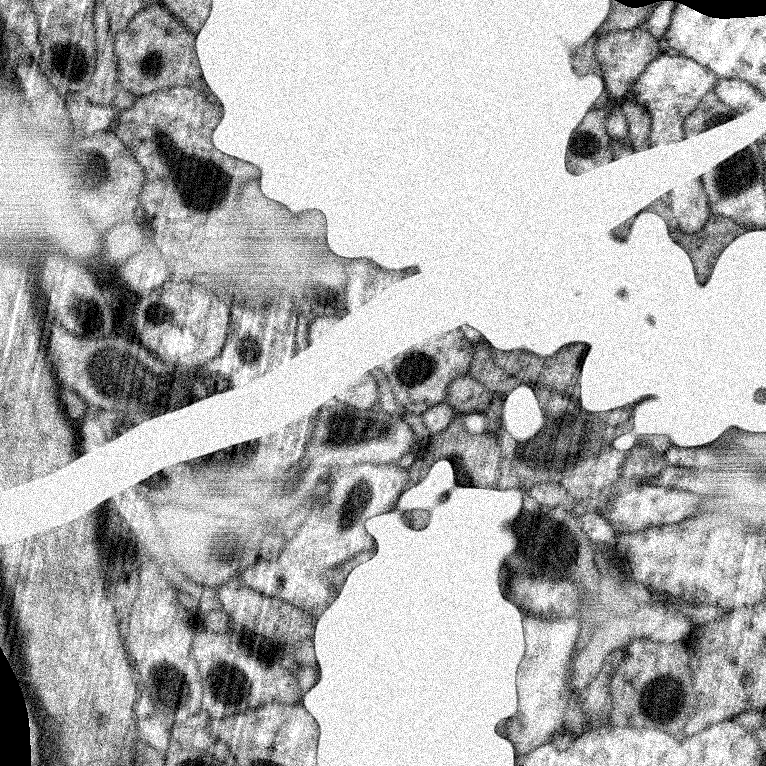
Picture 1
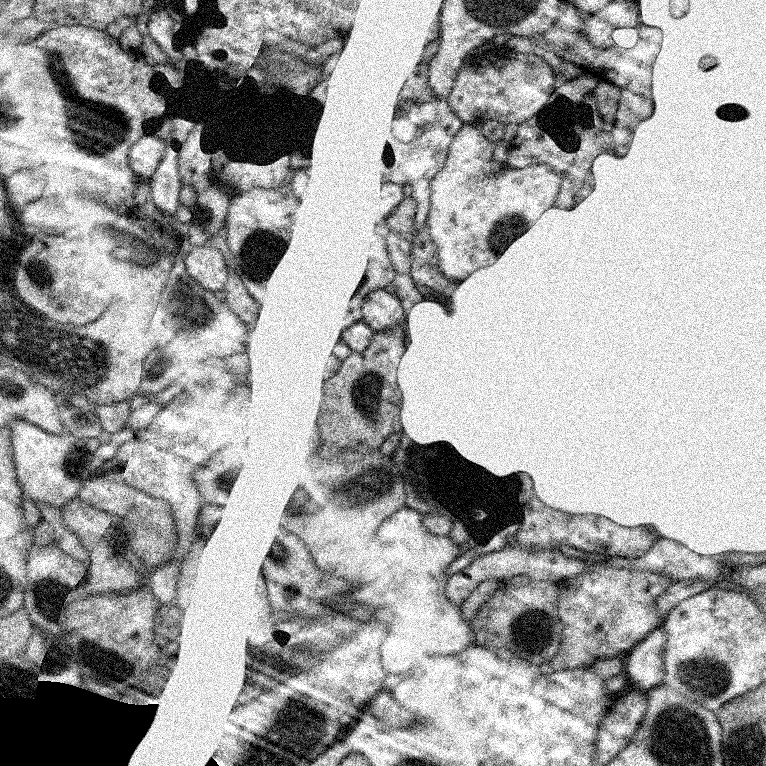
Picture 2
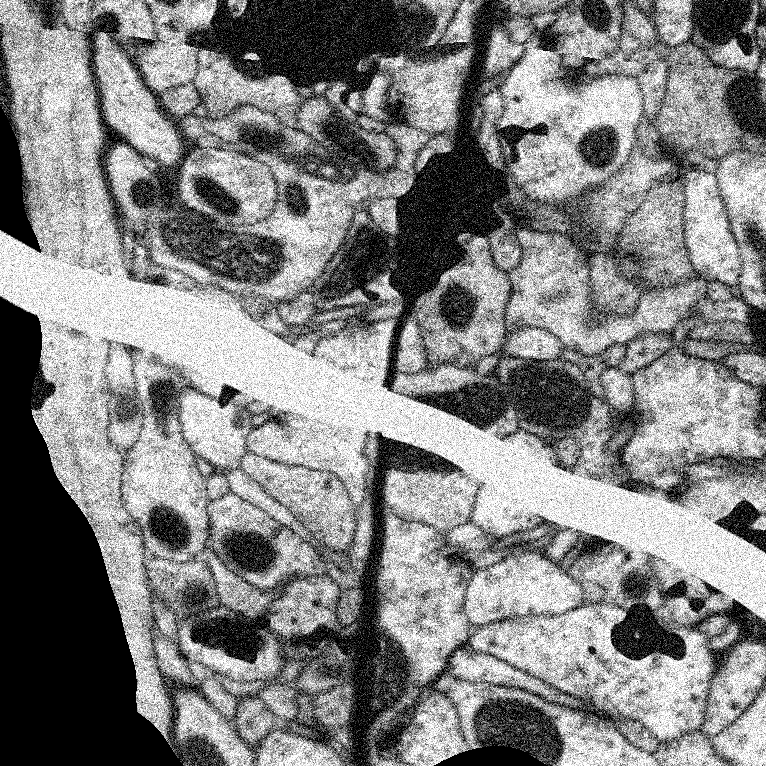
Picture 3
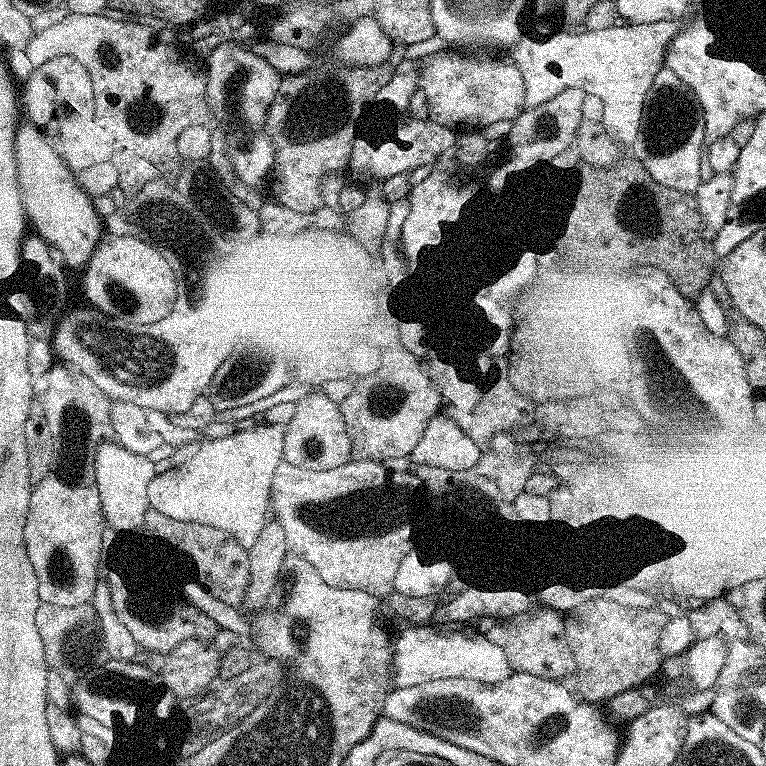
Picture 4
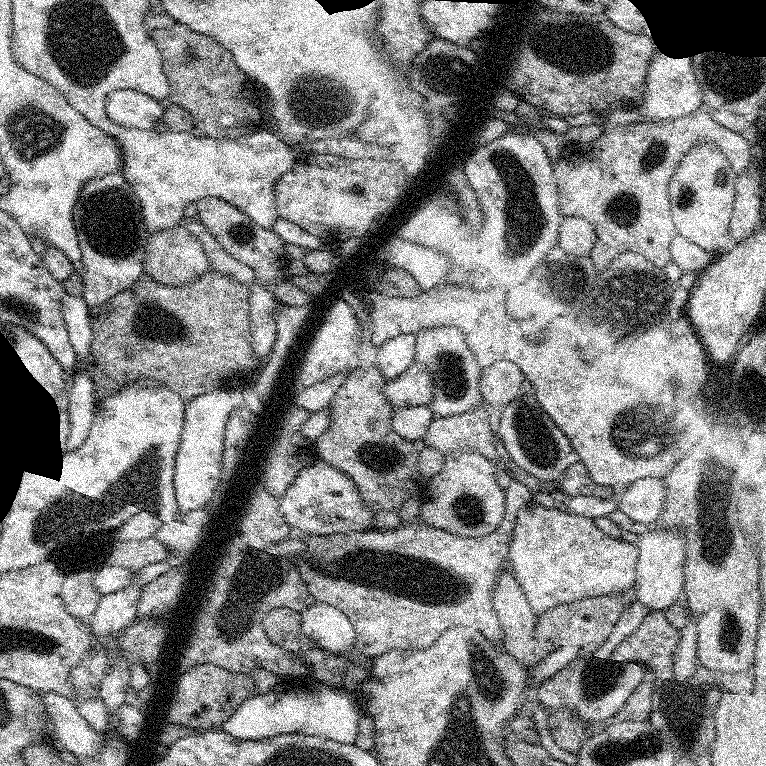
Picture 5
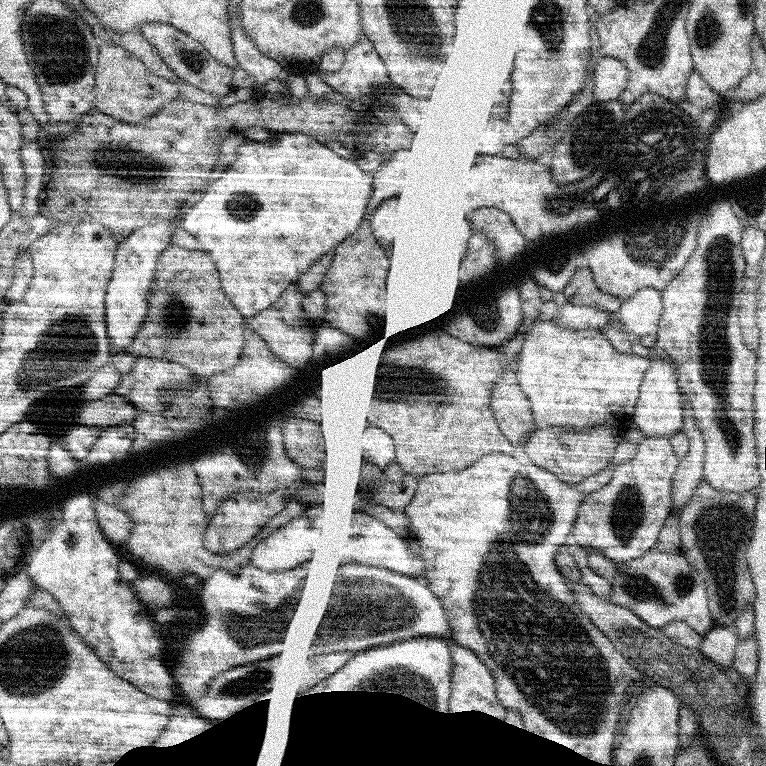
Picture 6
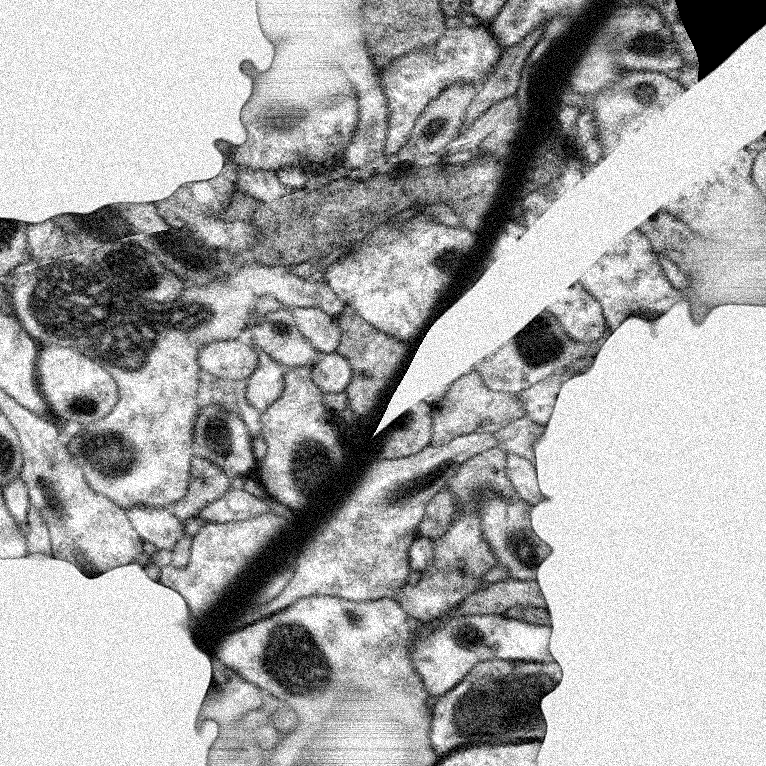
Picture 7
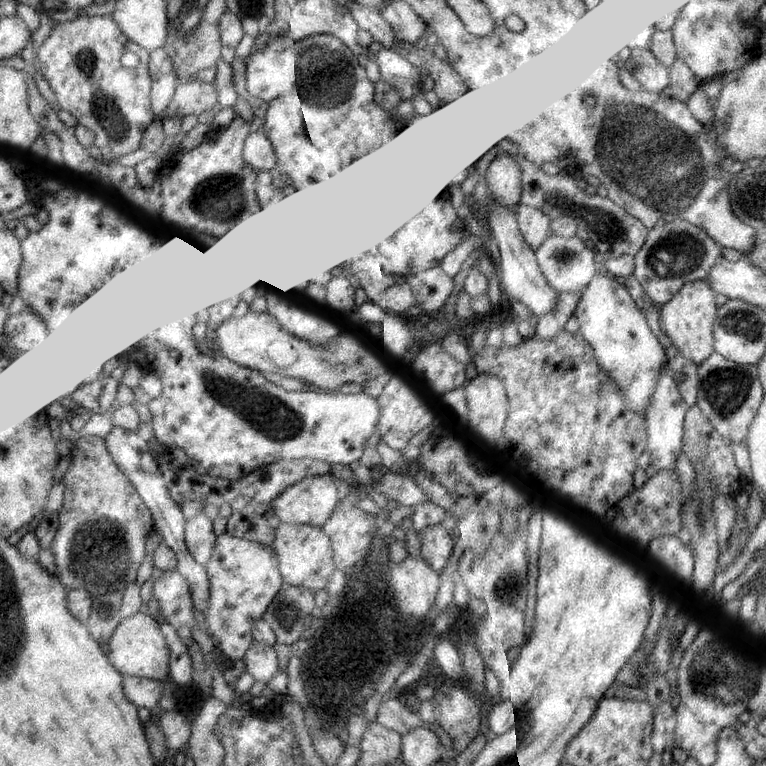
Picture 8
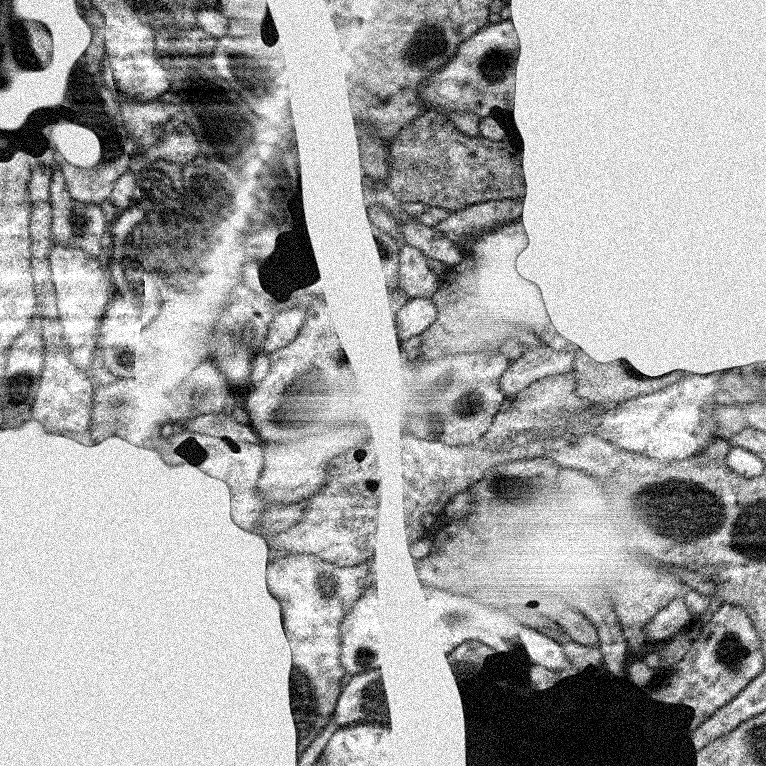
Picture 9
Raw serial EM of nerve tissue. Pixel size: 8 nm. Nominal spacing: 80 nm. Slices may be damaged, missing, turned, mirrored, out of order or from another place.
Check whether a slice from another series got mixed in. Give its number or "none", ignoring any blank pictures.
8

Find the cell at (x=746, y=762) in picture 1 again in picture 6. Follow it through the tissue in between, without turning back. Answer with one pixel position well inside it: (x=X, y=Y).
(x=250, y=615)

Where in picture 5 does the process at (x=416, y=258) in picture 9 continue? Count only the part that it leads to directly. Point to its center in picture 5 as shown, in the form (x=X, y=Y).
(x=396, y=354)

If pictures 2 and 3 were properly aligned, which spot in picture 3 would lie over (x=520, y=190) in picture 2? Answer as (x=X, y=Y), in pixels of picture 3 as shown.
(x=609, y=93)

